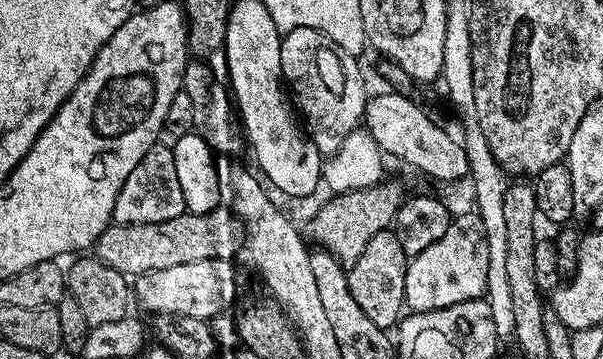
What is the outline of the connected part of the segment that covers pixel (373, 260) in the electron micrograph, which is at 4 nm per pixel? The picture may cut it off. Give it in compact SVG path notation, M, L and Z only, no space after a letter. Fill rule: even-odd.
M389 229L382 233L374 233L366 249L362 249L362 257L354 261L354 265L347 268L350 281L350 293L354 293L354 301L362 308L362 313L374 321L374 325L385 329L392 329L399 324L406 311L404 294L406 293L406 269L410 257L398 245L395 230Z

